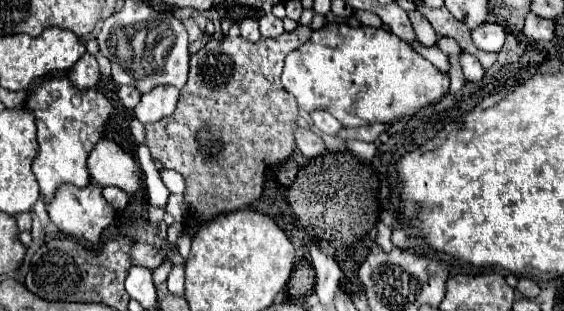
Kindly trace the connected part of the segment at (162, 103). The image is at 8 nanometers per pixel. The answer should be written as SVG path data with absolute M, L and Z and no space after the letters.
M155 86L151 92L141 96L139 106L135 108L135 116L143 122L157 122L173 114L175 104L179 100L179 90L173 86Z

